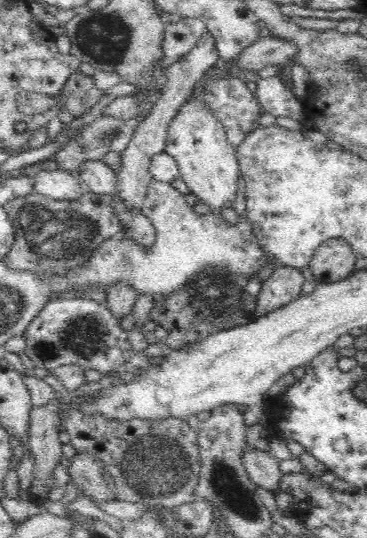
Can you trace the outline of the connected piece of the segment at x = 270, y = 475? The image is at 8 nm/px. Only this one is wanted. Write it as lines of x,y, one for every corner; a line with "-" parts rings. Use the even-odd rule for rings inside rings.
250,449
245,466
252,482
259,489
274,496
281,492
283,475
280,471
279,460
261,451
252,452

